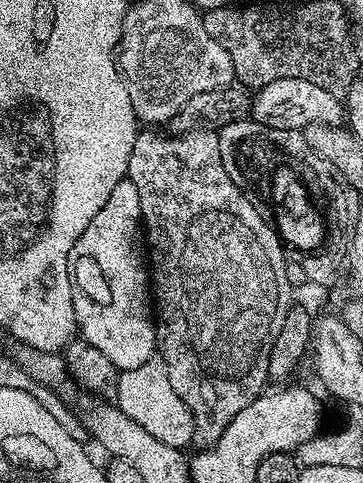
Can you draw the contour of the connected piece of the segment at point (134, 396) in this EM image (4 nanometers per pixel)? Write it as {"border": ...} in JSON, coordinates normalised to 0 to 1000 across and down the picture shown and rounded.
{"border":[[[430,735],[388,752],[388,760],[336,766],[311,799],[314,814],[328,849],[355,859],[366,876],[388,876],[388,884],[399,884],[421,909],[444,909],[444,917],[499,932],[512,932],[529,919],[537,890],[532,859],[488,810],[477,810],[477,793],[466,793],[466,768],[446,739]]]}

